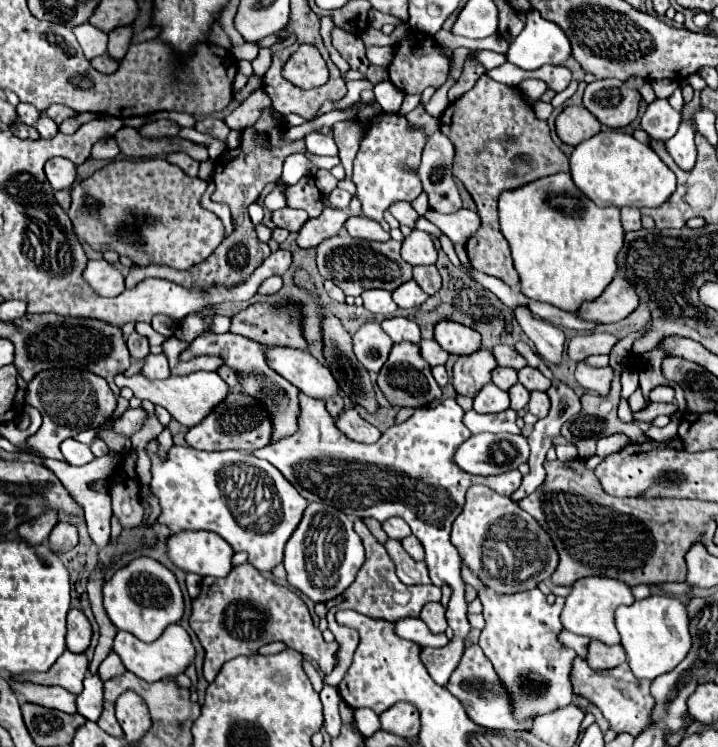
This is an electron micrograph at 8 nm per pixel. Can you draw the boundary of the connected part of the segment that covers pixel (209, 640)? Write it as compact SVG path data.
M240 564L234 566L232 572L226 578L212 578L206 576L200 586L198 598L192 600L192 614L190 614L190 628L196 632L206 658L204 658L204 678L206 682L212 682L218 674L218 670L224 666L224 662L236 658L236 656L248 656L256 654L260 646L268 642L284 642L288 648L298 650L302 656L312 658L324 674L330 674L336 666L336 652L338 652L338 642L326 642L322 638L322 632L312 624L312 616L308 612L308 606L296 596L290 588L280 586L268 578L264 578L252 564Z

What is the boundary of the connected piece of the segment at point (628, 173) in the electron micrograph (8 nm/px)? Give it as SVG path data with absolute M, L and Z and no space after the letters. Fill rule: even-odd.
M602 130L580 142L570 154L570 174L574 184L598 206L660 206L676 190L674 172L658 154L634 136L618 130Z

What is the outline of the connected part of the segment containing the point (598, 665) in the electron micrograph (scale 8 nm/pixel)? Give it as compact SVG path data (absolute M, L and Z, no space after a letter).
M592 640L588 646L588 656L586 662L594 668L594 670L610 670L616 668L618 664L626 662L626 652L620 644L616 646L608 646L600 640Z

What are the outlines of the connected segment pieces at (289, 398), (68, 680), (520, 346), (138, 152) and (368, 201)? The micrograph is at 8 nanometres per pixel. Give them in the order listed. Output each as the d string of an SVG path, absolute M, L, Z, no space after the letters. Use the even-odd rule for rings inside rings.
M226 332L226 334L200 334L194 342L190 342L190 350L182 354L182 358L192 358L192 356L200 356L200 354L218 354L226 366L240 370L240 384L242 384L242 392L256 398L258 402L262 402L264 408L268 408L272 422L274 422L274 438L272 442L276 442L276 438L284 438L288 434L296 432L296 412L298 412L298 388L292 386L288 380L284 380L282 376L278 376L274 370L268 368L266 364L266 356L264 356L264 346L248 340L244 336Z
M66 650L48 672L24 672L20 676L12 676L12 680L34 682L42 686L62 686L66 690L76 690L76 694L80 694L86 670L86 654L72 654L70 650Z
M516 342L516 350L526 358L526 362L528 362L528 366L532 366L532 368L536 368L536 370L540 370L546 378L550 378L552 380L552 370L546 366L546 362L526 344L526 342Z
M130 126L120 128L114 136L118 140L120 152L126 154L128 158L150 158L150 156L164 156L170 152L184 152L198 162L208 160L208 152L204 146L194 144L190 140L184 140L180 136L176 136L176 138L164 136L164 138L152 140L152 138L140 136L138 128L130 128Z
M378 114L366 124L360 150L354 158L352 182L362 205L363 214L390 230L384 220L384 212L398 200L414 200L422 192L422 184L414 172L402 172L400 164L420 164L420 154L426 144L426 132L422 128L410 128L408 120L400 114ZM396 190L396 192L394 192Z

